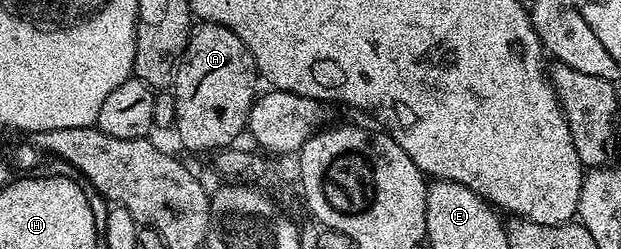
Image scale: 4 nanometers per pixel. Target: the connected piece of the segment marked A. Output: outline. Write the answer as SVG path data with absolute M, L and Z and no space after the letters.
M210 21L194 24L171 82L178 139L197 153L230 148L236 142L233 140L246 132L249 112L259 96L257 81L259 74L255 59L235 31Z

